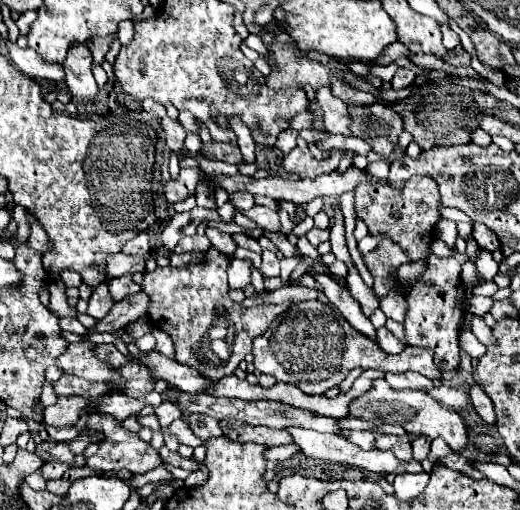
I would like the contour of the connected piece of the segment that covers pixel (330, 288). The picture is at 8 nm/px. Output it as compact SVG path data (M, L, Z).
M314 275L316 281L322 285L324 289L324 295L328 297L328 301L344 315L344 319L354 327L358 329L358 333L364 333L366 337L370 337L372 341L376 341L376 329L374 325L370 323L370 319L362 313L360 309L360 303L348 293L348 289L340 287L334 279L326 277L326 275Z

